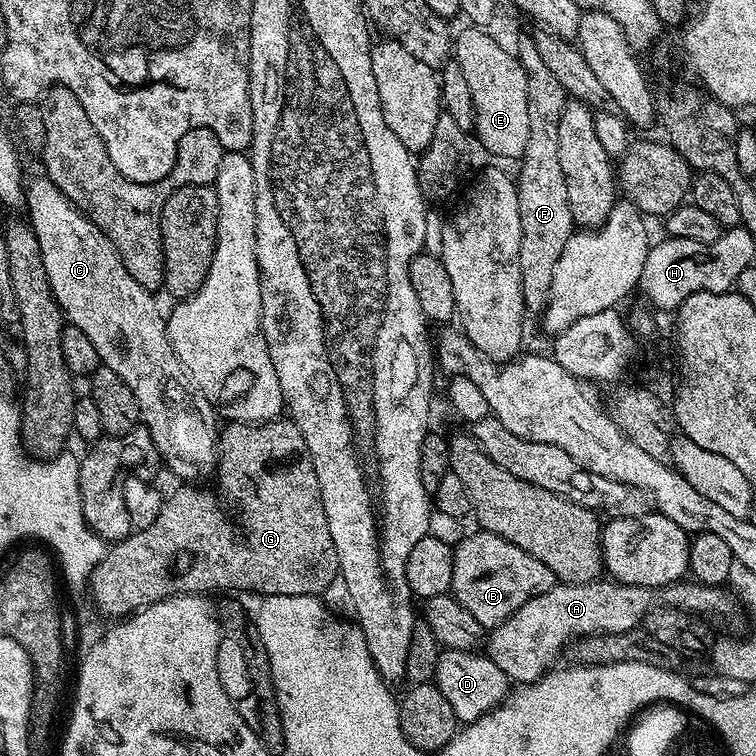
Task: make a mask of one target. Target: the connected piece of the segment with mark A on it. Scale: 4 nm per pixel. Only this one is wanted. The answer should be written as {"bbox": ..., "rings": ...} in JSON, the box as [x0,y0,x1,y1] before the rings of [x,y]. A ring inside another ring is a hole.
{"bbox":[486,578,653,686],"rings":[[[611,578],[591,580],[585,584],[557,582],[553,588],[526,602],[526,606],[522,606],[506,622],[487,633],[486,655],[508,676],[509,681],[520,686],[535,684],[548,675],[560,651],[575,636],[591,638],[597,634],[629,632],[632,628],[641,627],[653,603],[652,596],[649,589],[618,584]]]}

